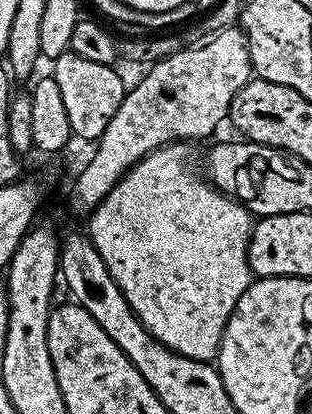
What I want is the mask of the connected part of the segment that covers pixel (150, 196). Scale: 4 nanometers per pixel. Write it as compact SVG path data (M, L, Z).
M183 144L166 145L162 149L157 149L147 155L147 157L141 158L139 162L136 162L123 175L120 181L116 183L115 187L104 196L103 202L95 210L91 211L89 215L89 221L91 221L89 237L95 243L97 252L101 252L109 272L113 276L113 280L117 280L125 300L129 300L135 315L143 321L144 328L158 342L165 344L171 350L177 351L181 356L189 356L198 362L211 362L219 353L219 345L223 339L223 333L232 312L235 311L237 300L241 300L245 288L249 288L253 281L251 265L247 259L247 245L251 239L253 216L240 202L236 202L233 198L228 198L220 190L216 190L210 182L204 180L200 175L199 179L191 171L191 166L187 163L187 148Z

